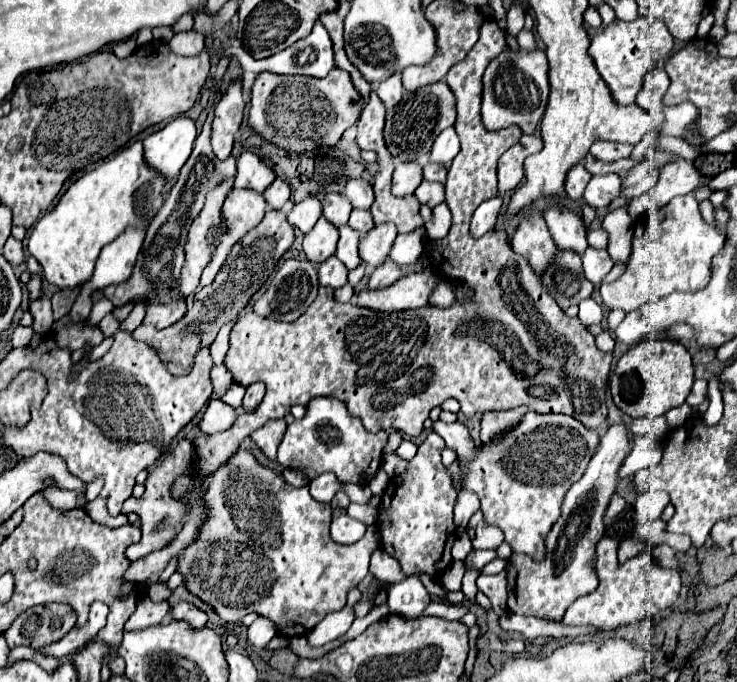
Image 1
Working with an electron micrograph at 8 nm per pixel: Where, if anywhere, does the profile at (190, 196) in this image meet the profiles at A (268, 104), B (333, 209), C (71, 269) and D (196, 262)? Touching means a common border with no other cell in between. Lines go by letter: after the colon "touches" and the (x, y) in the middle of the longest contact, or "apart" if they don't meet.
A: apart
B: apart
C: touches (158, 212)
D: touches (188, 232)

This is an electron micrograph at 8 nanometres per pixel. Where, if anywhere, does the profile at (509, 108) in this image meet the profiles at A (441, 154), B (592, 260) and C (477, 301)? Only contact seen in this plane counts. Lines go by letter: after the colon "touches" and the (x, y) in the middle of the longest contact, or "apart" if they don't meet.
A: apart
B: apart
C: touches (480, 101)

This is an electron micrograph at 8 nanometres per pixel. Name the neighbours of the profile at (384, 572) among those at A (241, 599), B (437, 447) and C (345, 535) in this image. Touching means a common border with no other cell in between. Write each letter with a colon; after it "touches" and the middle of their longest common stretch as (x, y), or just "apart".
A: touches (370, 558)
B: touches (394, 559)
C: apart

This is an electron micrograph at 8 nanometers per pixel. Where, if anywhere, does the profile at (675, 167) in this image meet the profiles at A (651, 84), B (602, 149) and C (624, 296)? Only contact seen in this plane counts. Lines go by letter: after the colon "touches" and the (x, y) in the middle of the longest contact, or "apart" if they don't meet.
A: apart
B: apart
C: touches (676, 196)

